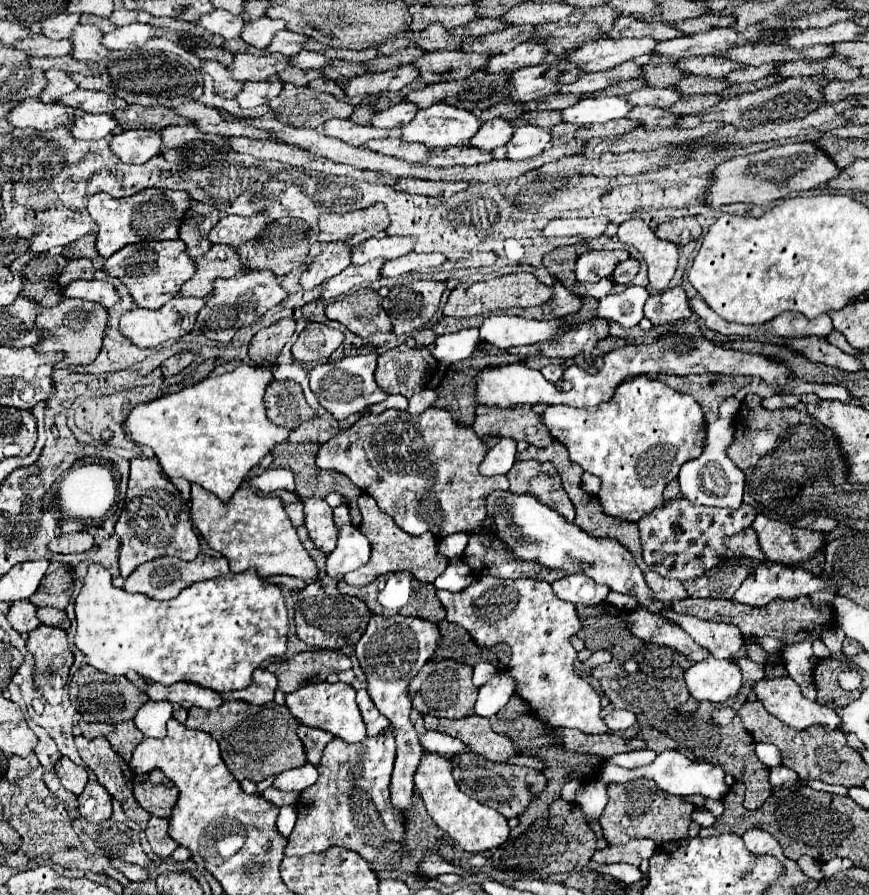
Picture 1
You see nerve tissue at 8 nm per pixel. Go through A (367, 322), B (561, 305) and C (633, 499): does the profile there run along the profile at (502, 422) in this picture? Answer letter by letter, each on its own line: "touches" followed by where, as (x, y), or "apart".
A: apart
B: apart
C: touches (547, 428)

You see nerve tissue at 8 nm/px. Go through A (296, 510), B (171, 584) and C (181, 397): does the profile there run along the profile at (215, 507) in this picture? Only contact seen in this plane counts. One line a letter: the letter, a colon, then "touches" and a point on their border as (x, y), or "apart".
A: touches (288, 516)
B: touches (227, 562)
C: touches (214, 493)

